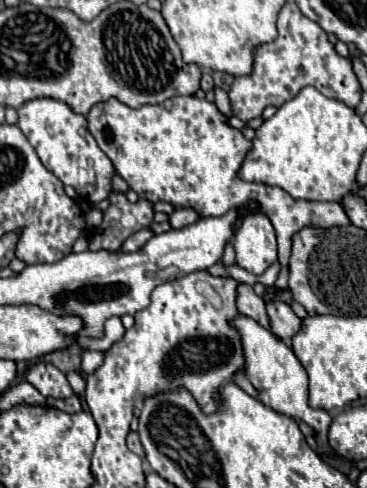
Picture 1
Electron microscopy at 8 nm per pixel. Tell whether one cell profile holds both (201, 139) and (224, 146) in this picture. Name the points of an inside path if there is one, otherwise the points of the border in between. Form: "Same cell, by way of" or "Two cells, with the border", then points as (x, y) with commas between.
Same cell, by way of (213, 144)

